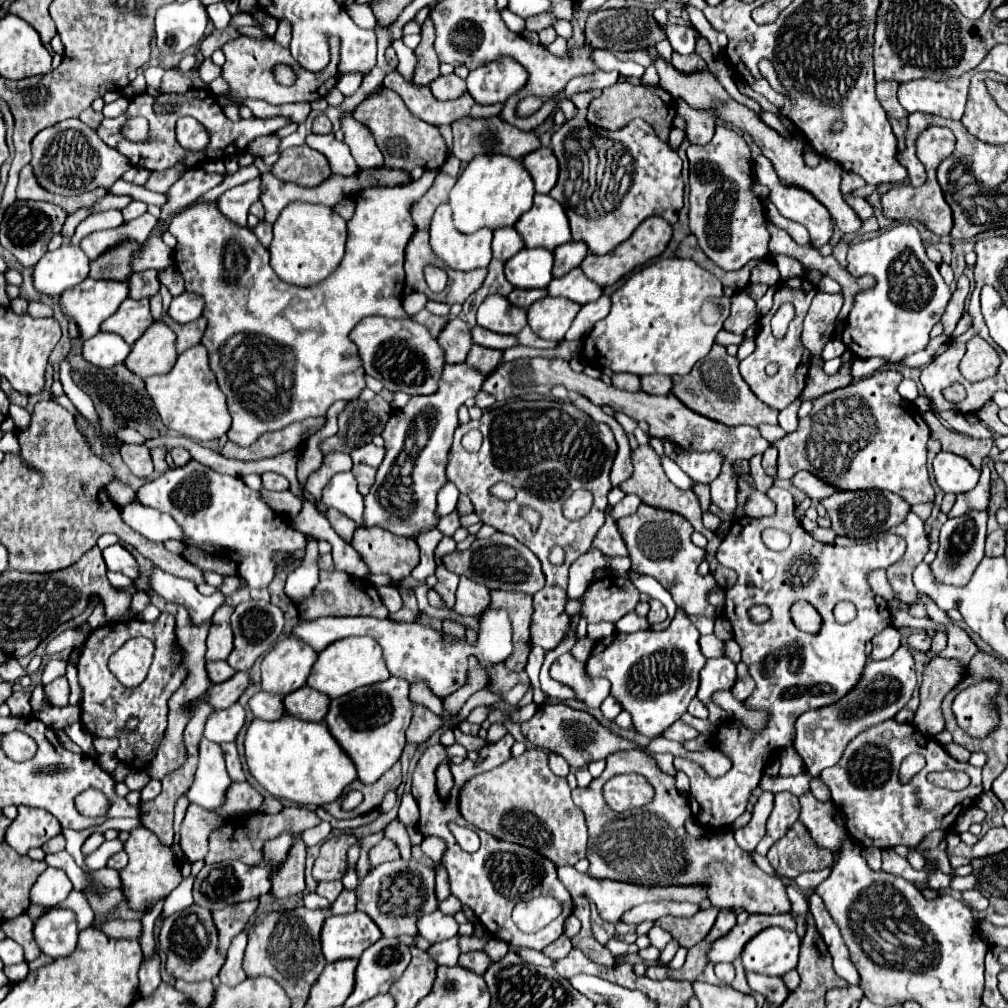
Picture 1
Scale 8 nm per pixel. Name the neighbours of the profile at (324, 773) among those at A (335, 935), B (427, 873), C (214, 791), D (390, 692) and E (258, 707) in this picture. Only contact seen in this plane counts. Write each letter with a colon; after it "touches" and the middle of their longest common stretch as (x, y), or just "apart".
A: apart
B: apart
C: apart
D: touches (342, 748)
E: touches (270, 720)

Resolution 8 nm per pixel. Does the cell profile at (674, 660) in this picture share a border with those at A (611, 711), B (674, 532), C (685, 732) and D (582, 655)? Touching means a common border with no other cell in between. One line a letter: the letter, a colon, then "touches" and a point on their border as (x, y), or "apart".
A: touches (617, 701)
B: touches (682, 609)
C: touches (670, 726)
D: touches (591, 652)

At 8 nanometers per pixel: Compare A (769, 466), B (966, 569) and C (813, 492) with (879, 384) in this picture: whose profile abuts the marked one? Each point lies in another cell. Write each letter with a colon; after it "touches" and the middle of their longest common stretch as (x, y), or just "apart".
A: touches (776, 460)
B: apart
C: touches (817, 476)

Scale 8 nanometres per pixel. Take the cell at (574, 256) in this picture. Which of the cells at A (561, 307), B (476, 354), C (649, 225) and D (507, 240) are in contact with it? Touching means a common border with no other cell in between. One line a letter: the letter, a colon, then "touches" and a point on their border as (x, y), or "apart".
A: apart
B: apart
C: touches (583, 259)
D: apart

